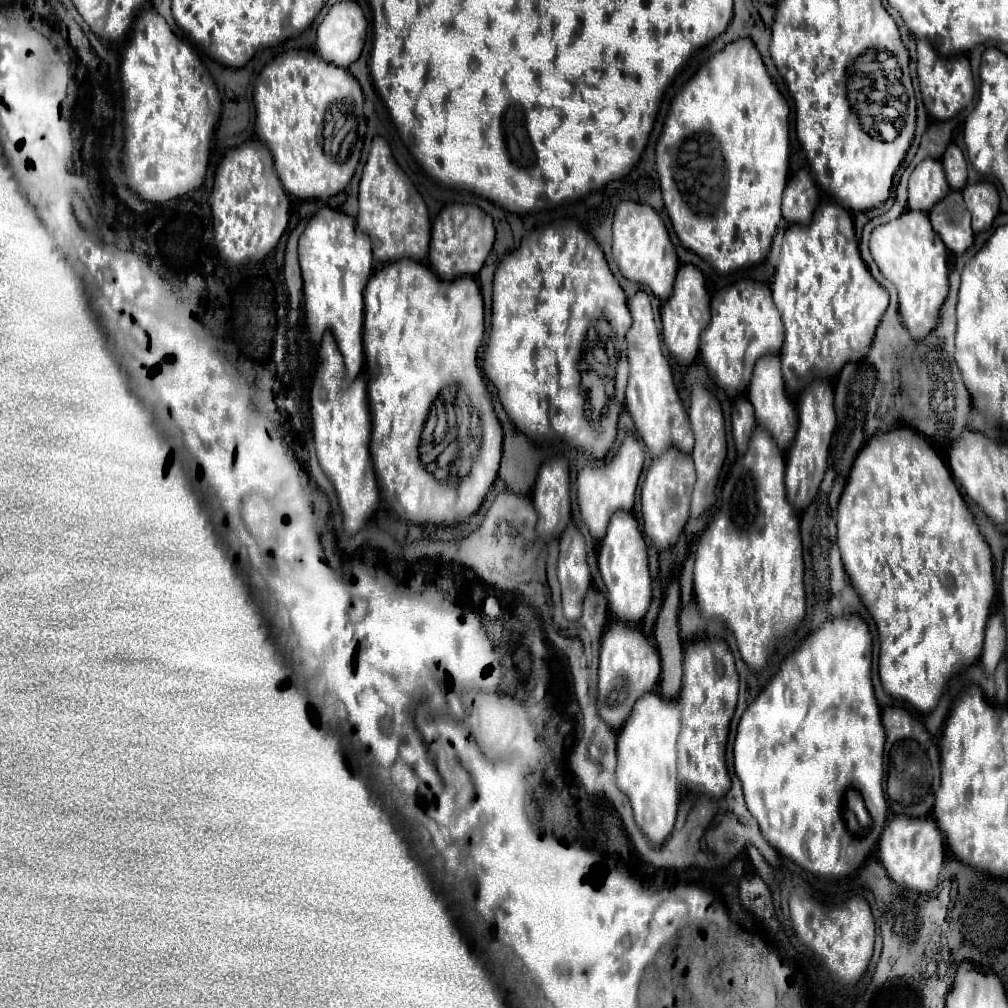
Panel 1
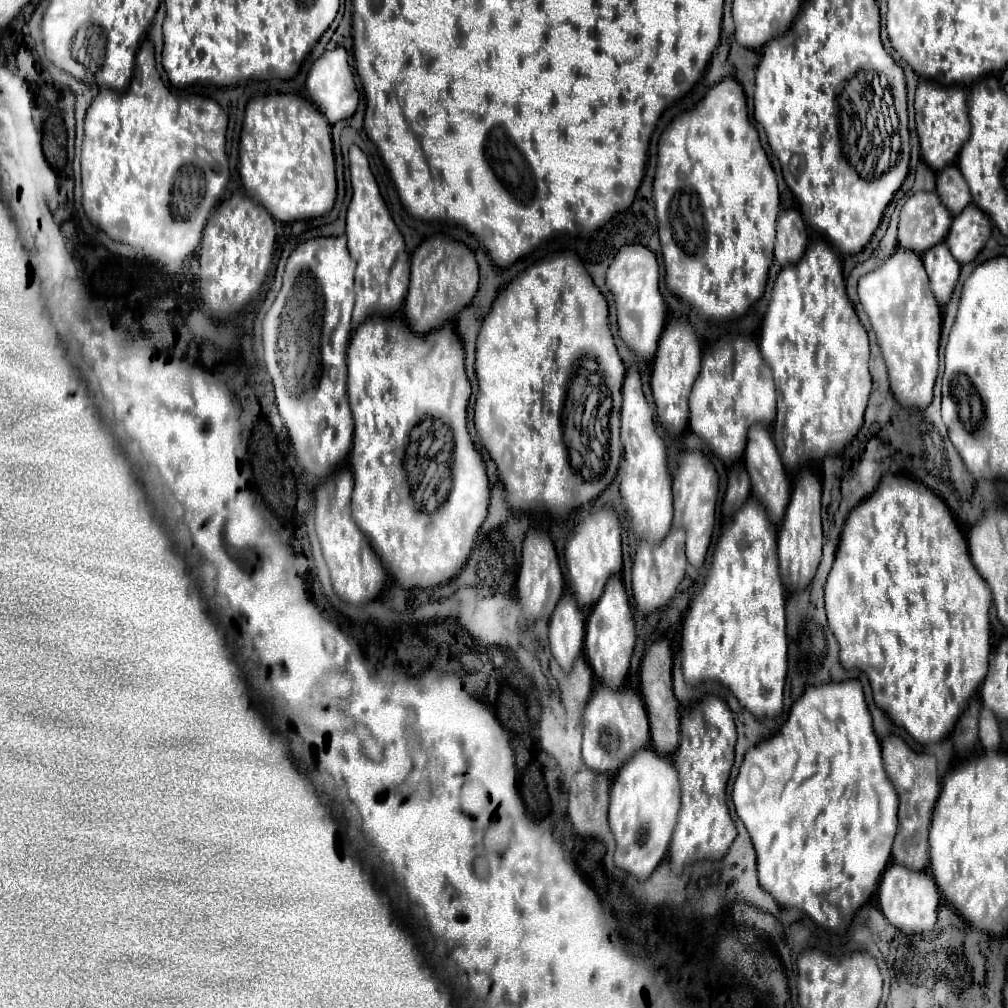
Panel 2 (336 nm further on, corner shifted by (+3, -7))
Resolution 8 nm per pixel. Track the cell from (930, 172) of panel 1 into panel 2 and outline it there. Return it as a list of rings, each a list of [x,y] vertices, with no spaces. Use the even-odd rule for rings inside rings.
[[[916,192],[900,212],[898,246],[922,256],[946,238],[950,224],[952,216],[936,192]]]

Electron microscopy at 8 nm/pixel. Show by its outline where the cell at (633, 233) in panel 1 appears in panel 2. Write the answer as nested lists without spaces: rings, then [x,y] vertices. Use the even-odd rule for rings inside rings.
[[[628,244],[622,246],[616,258],[612,260],[608,274],[606,274],[606,284],[614,296],[616,304],[616,318],[618,318],[618,334],[622,342],[638,356],[644,360],[652,360],[656,354],[658,338],[662,334],[667,319],[667,309],[658,288],[660,282],[660,270],[656,256],[640,244]]]

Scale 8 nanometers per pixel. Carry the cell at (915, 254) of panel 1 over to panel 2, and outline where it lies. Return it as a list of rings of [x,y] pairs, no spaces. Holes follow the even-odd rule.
[[[898,248],[880,268],[860,278],[858,296],[870,318],[882,358],[886,362],[888,382],[894,398],[902,408],[908,410],[928,408],[934,398],[932,390],[938,376],[942,314],[938,304],[934,304],[922,260],[918,260],[914,252],[902,252],[902,248]]]

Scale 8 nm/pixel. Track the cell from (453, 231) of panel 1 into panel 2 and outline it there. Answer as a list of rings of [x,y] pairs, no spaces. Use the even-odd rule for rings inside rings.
[[[442,234],[424,240],[410,258],[410,286],[404,304],[404,320],[416,336],[436,330],[460,314],[478,290],[478,264],[472,250]]]

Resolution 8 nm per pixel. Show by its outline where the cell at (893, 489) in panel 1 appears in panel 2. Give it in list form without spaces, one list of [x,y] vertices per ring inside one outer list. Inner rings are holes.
[[[884,476],[882,484],[876,488],[876,492],[860,502],[848,516],[844,530],[842,530],[842,540],[838,544],[834,566],[828,574],[828,582],[824,588],[826,596],[826,614],[828,614],[828,626],[840,646],[840,664],[844,668],[860,668],[868,674],[872,692],[874,692],[874,702],[884,710],[884,714],[892,720],[892,724],[902,726],[916,742],[920,744],[934,744],[940,742],[956,724],[960,718],[962,710],[968,706],[970,698],[978,692],[982,686],[982,680],[986,678],[990,660],[990,606],[992,606],[992,594],[990,588],[986,588],[986,582],[982,576],[978,576],[968,548],[966,540],[960,534],[950,510],[946,504],[922,482],[910,480],[906,476]]]

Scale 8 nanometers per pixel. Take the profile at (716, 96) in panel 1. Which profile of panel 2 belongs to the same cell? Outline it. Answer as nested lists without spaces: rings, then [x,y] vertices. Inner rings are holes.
[[[726,78],[712,86],[708,94],[700,100],[700,104],[674,118],[670,126],[662,132],[658,142],[658,166],[656,166],[656,178],[653,181],[653,201],[656,204],[656,220],[658,220],[658,234],[660,234],[660,246],[664,256],[664,268],[666,268],[666,286],[668,290],[678,298],[692,304],[692,308],[702,318],[728,318],[728,316],[742,316],[750,310],[750,306],[764,294],[766,276],[774,260],[774,246],[776,242],[776,222],[780,206],[780,192],[776,184],[776,174],[772,170],[772,164],[760,144],[758,130],[752,126],[746,110],[746,98],[742,92],[742,86],[734,78]]]

